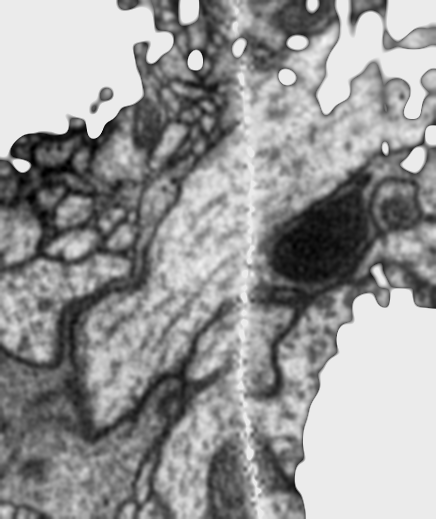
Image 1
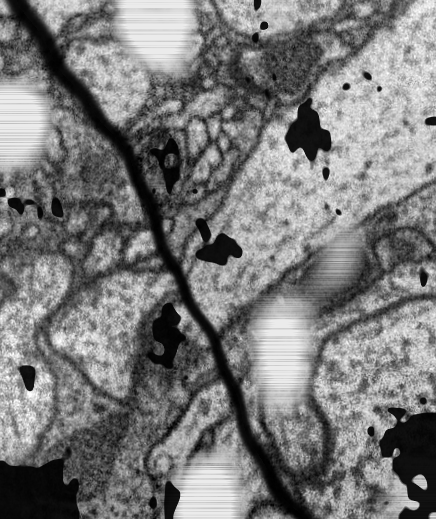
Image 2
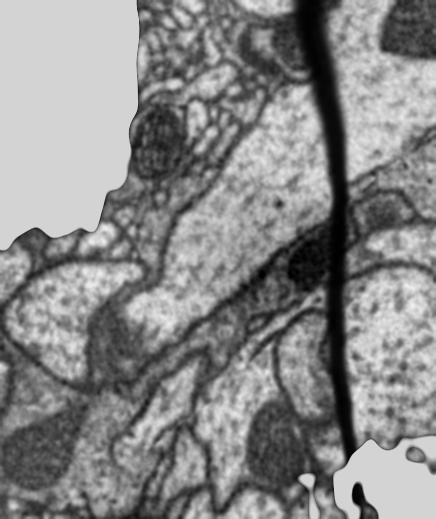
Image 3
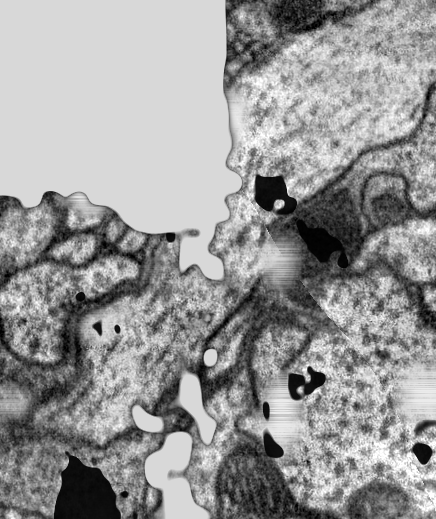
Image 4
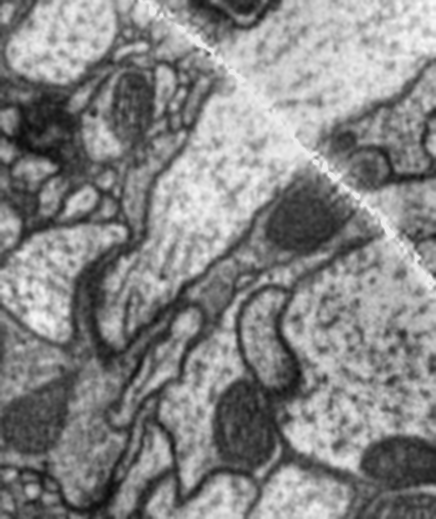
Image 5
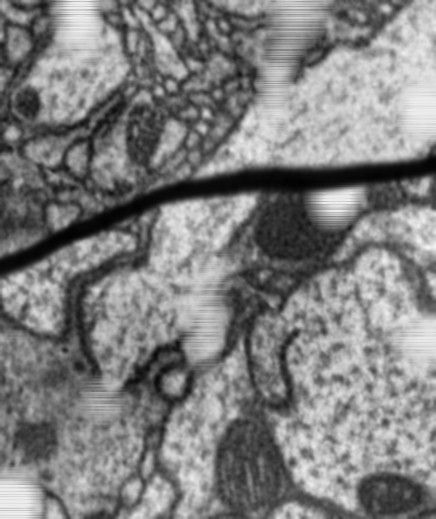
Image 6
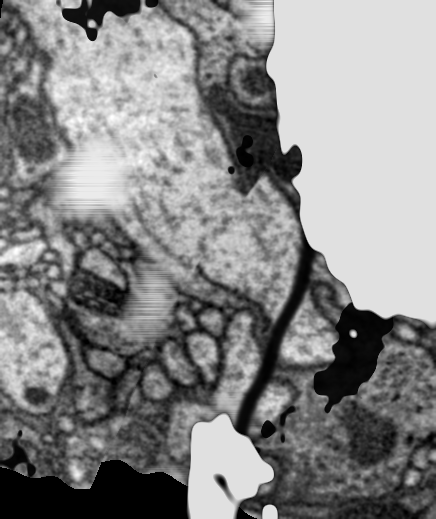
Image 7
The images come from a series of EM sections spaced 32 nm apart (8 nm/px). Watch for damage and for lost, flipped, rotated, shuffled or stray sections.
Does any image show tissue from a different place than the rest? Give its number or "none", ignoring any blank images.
none

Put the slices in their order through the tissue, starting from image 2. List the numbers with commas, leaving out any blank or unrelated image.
2, 3, 5, 7, 6, 1, 4

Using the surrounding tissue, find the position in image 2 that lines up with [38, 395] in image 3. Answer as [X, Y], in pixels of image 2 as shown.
[78, 406]

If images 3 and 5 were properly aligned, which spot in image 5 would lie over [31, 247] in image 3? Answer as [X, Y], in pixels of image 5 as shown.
[20, 214]

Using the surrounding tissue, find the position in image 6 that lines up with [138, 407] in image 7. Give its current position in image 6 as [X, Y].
[32, 205]

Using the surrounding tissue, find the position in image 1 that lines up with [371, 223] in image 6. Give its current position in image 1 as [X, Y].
[387, 241]

